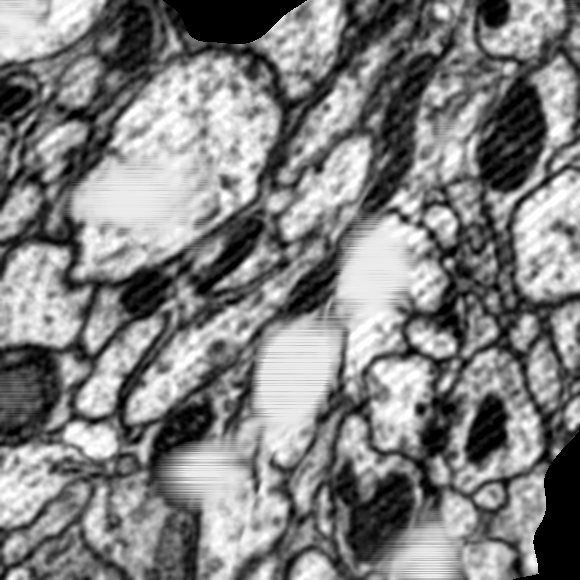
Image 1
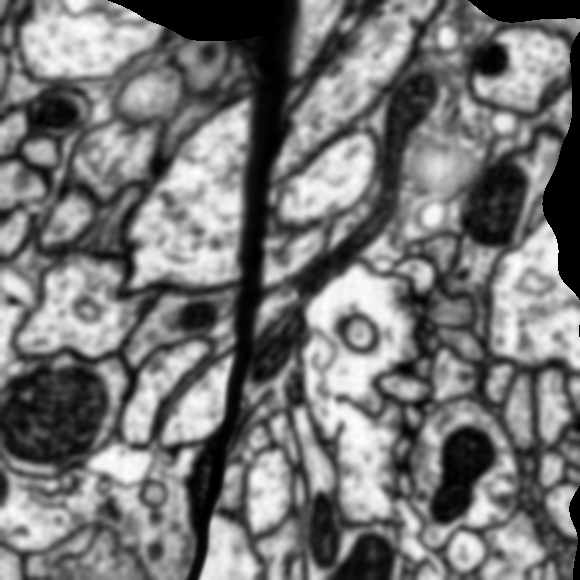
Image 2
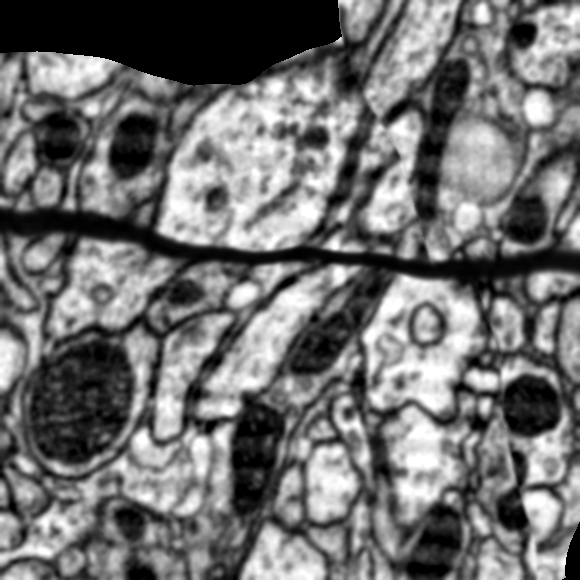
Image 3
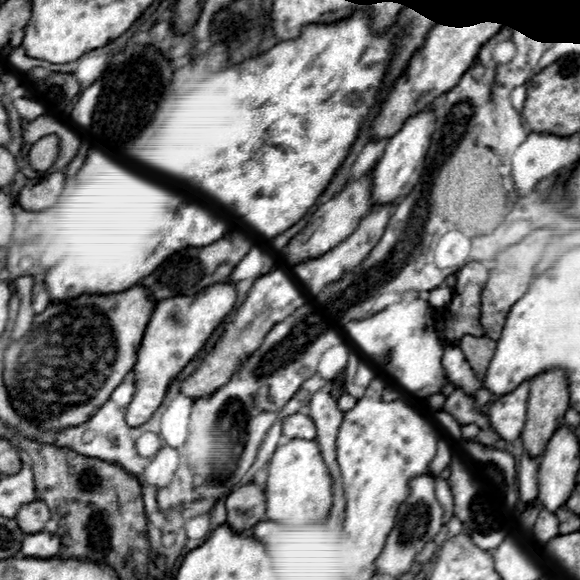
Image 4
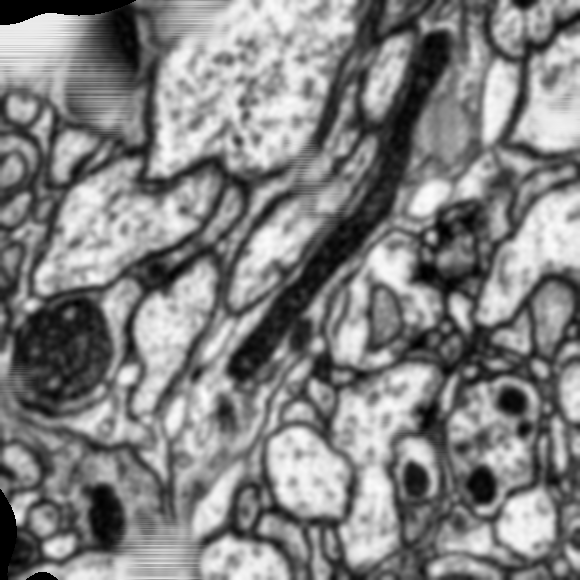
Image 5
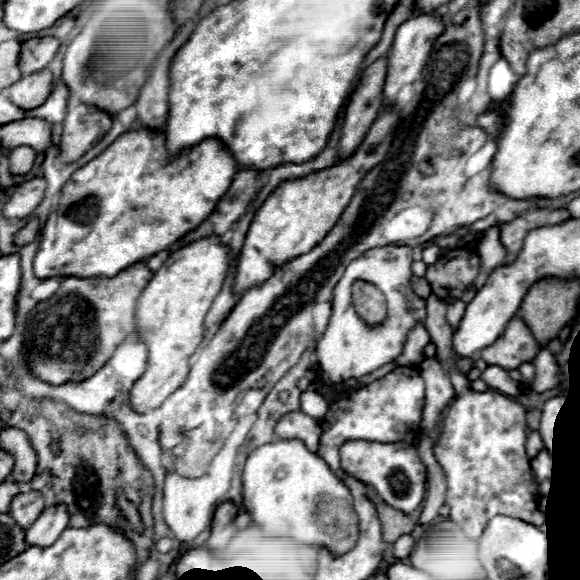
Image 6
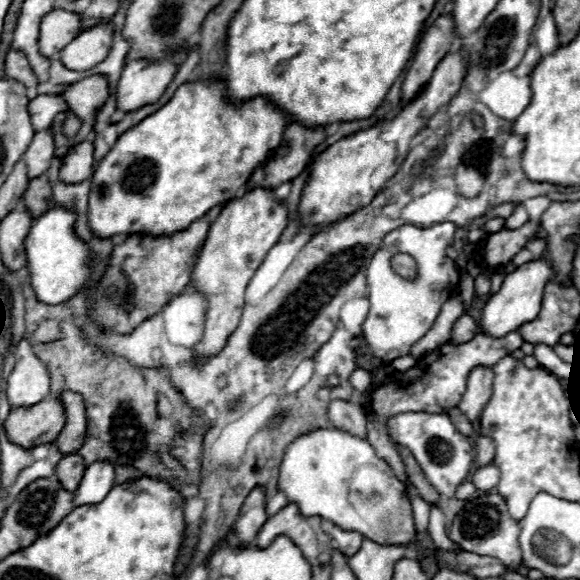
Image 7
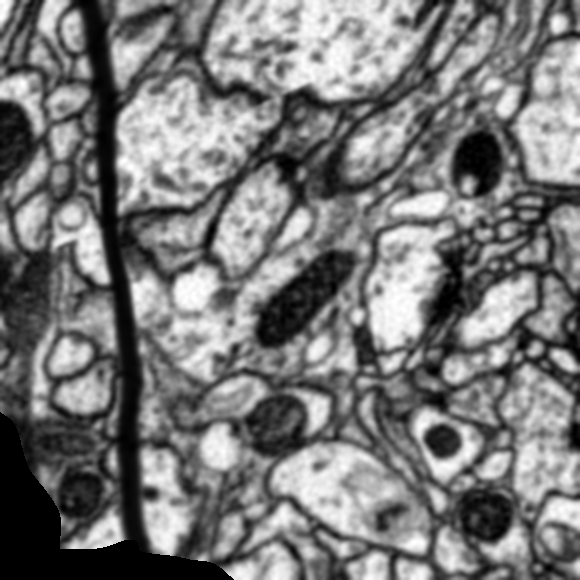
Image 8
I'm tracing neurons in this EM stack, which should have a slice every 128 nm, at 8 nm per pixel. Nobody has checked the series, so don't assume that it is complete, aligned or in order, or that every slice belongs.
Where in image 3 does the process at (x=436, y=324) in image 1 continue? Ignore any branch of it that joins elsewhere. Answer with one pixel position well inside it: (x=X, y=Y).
(x=480, y=381)

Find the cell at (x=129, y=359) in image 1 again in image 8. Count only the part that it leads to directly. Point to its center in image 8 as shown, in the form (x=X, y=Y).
(x=254, y=214)

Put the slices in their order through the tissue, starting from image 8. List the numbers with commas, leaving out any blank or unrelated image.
8, 7, 6, 5, 4, 3, 2, 1

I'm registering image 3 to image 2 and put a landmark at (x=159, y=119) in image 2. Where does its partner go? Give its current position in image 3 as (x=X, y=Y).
(x=145, y=141)

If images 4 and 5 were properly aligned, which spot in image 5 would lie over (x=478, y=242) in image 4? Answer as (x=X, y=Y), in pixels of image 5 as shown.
(x=459, y=176)

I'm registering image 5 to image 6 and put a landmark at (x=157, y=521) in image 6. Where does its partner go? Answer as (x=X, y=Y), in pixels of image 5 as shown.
(x=175, y=520)

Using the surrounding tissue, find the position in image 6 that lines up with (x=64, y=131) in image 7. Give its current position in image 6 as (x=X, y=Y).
(x=19, y=161)

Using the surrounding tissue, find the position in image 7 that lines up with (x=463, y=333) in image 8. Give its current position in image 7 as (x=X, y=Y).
(x=460, y=338)

